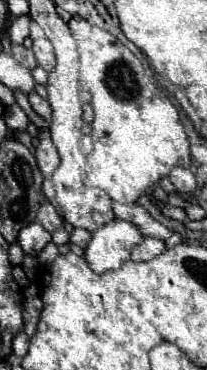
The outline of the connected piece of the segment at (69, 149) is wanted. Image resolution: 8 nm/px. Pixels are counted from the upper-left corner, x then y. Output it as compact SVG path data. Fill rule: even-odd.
M53 117L51 121L51 137L53 143L59 151L61 157L61 165L55 169L51 181L55 185L55 201L50 201L51 204L57 209L57 212L62 217L64 222L69 223L72 227L81 227L87 231L95 231L97 227L109 223L115 219L113 213L113 201L105 191L95 189L95 187L87 187L83 185L85 179L85 155L81 151L81 131L77 131L77 127L65 119L65 117Z

